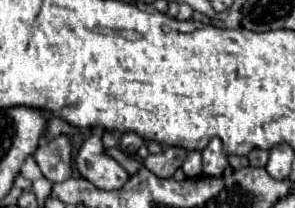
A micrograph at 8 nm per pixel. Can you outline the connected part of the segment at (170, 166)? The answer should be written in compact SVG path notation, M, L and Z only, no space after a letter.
M168 147L160 155L148 155L144 167L152 171L156 177L166 179L174 175L174 171L184 163L184 159L186 159L186 151L182 147Z

